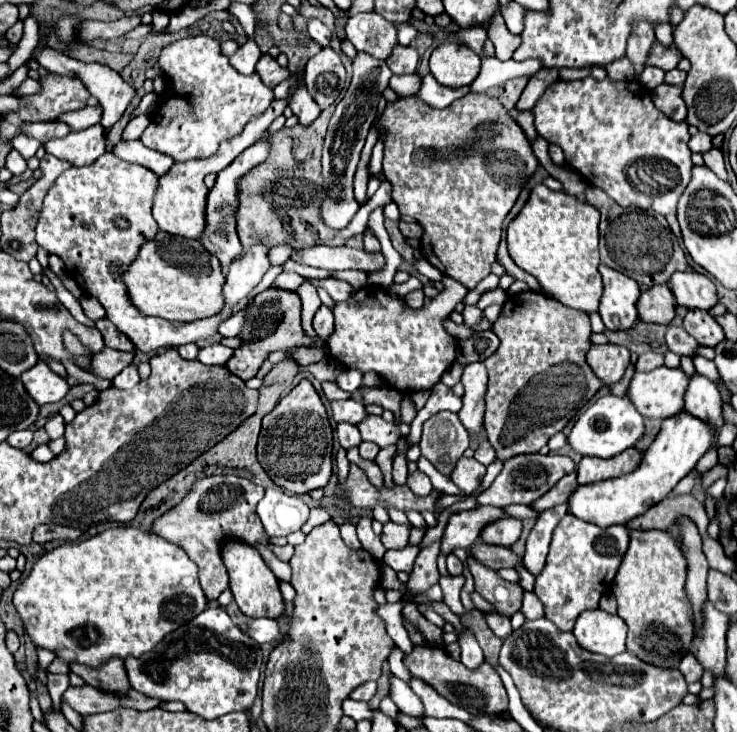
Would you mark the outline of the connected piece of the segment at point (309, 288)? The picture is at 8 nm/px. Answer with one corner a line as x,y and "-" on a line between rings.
305,281
296,290
296,292
298,293
302,301
302,328
308,336
318,341
318,343
316,343
316,347
318,347
318,349
324,349
324,347
326,347
326,343
324,343
324,341
322,341
322,339
320,339
320,337
318,337
316,333
314,333
314,329
312,327
313,317
319,307
322,305
317,290
311,283

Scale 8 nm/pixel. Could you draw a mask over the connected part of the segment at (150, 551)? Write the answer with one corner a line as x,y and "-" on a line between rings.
136,527
106,529
106,531
94,535
94,537
86,539
86,541
64,543
64,545
56,547
54,551
42,555
34,563
30,575
18,585
18,589
14,593
14,607
20,613
24,629
32,637
34,645
54,651
66,663
78,661
78,663
84,663
84,665
90,665
90,667
98,667
98,665
106,663
110,657
120,657
120,659
126,659
128,655
140,657
142,653
156,647
156,643
160,643
160,639
164,639
164,635
176,631
176,627
182,627
184,623
188,623
190,619
200,615
200,611
206,609
206,603
208,603
208,599
206,599
206,595
204,595
204,591
202,591
200,583
198,583
198,567
196,567
196,563
180,547
176,547
174,543
168,543
166,539
160,539
156,533
148,533
148,531
142,531
142,529
136,529

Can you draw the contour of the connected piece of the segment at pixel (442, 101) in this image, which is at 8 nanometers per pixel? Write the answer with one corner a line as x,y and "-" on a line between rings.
428,73
422,81
422,87
420,87
420,99
426,101
428,105
432,107
438,107
438,109
444,109
448,107
452,101
464,97
470,93
470,87
462,87
462,89
450,89
450,87
442,87
440,83
434,81
434,77

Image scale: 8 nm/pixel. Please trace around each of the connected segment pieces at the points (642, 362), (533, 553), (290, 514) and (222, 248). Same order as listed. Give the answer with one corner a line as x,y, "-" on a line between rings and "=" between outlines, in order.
642,353
636,361
636,371
652,371
656,367
664,365
664,357
660,353
=
556,505
544,513
540,513
534,529
530,531
528,543
526,543
526,555
522,559
522,565
526,567
526,571
530,571
534,577
542,571
544,563
546,563
546,555
548,555
548,545
550,545
550,537
554,527
560,523
560,519
568,513
566,505
=
266,489
264,499
258,503
258,515
262,519
266,537
286,537
298,531
308,519
308,505
294,495
286,495
278,489
=
260,139
258,143
254,143
252,147
248,147
244,153
240,153
224,171
218,173
216,185
210,191
208,197
208,205
206,205
206,231
200,237
202,245
220,259
222,265
232,263
236,257
242,255
242,245
238,241
238,233
236,233
236,207
238,207
238,199
236,199
236,183
242,175
246,175
250,169
254,169
256,165
260,165
266,155
268,155
268,141

